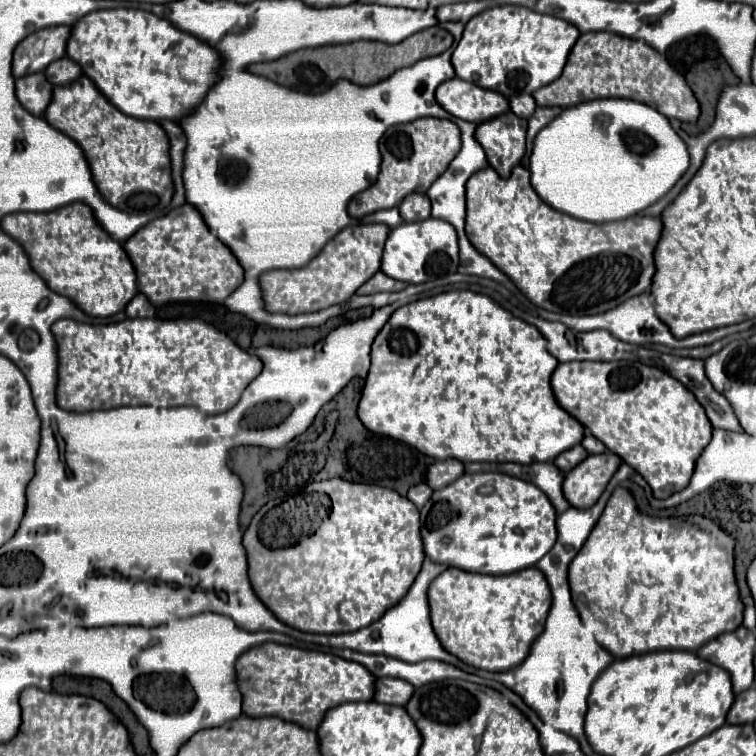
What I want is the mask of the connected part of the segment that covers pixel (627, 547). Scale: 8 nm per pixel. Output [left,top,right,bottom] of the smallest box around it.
[568,487,744,659]

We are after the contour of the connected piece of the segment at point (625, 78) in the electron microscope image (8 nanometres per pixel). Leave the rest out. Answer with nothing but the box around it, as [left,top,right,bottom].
[534,31,700,121]

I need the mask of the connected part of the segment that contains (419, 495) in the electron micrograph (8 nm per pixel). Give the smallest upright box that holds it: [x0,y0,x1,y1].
[408,483,432,507]

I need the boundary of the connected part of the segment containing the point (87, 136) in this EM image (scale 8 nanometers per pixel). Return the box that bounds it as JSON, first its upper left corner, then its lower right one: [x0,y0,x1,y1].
[44,75,174,217]

